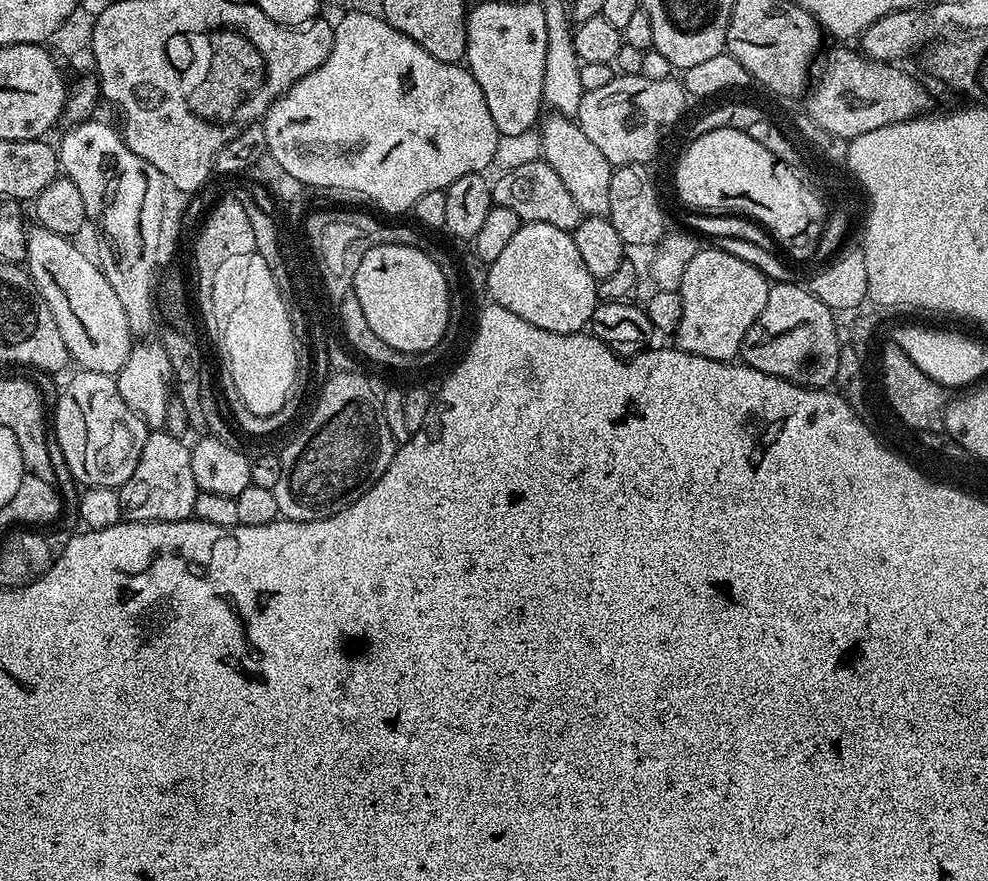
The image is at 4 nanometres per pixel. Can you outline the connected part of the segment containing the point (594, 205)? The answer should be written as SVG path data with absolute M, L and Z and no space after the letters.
M559 114L548 115L538 124L542 159L550 166L554 166L558 178L562 178L566 190L574 194L574 202L578 202L584 216L608 216L614 165L608 161L606 154L602 154L602 150L598 150L598 146L594 146L594 142L590 142L590 138L586 138L586 134L582 134L575 119Z

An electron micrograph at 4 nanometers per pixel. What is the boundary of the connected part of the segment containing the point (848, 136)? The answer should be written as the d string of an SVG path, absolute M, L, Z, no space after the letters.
M832 48L826 52L819 57L806 96L806 113L818 127L841 142L850 142L894 122L911 120L927 109L924 108L928 104L927 90L910 73L903 72L900 69L903 67L871 60L862 52L851 52L848 48Z

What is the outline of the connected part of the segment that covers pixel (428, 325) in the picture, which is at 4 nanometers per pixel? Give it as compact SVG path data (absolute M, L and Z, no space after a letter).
M405 244L374 246L362 254L352 282L351 295L358 298L370 330L399 352L439 349L448 326L453 293L448 290L435 255L427 256L424 251L423 247Z

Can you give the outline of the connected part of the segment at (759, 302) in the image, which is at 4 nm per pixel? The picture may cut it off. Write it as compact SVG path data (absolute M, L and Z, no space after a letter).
M717 246L697 247L694 258L690 258L690 266L686 266L686 274L682 274L679 294L682 298L682 322L674 334L675 343L684 352L689 352L711 360L735 361L740 356L740 347L758 314L766 307L766 298L770 281L762 270L756 269L750 262L744 262L733 254L728 254Z

